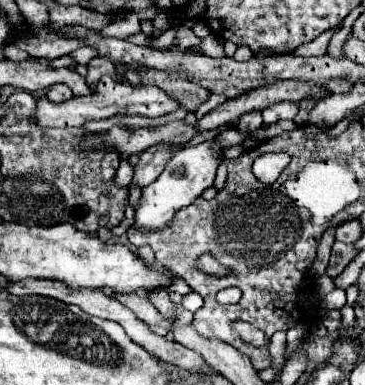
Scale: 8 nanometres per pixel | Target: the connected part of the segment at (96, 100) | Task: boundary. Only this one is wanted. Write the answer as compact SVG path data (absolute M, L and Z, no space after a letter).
M105 77L95 95L89 97L73 97L71 101L65 101L63 105L53 105L47 101L47 97L41 97L37 101L37 109L31 115L31 119L41 127L83 127L87 121L99 121L109 119L113 115L125 115L125 113L139 113L143 117L161 117L175 109L179 109L179 103L173 101L167 93L163 93L159 87L131 87L121 81L113 81L111 77Z

